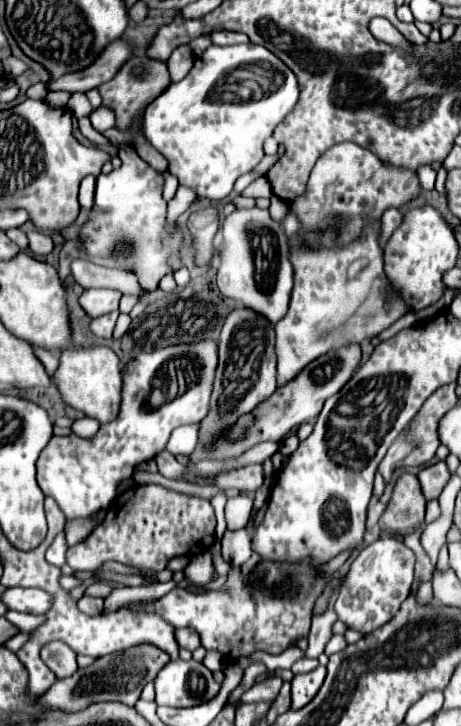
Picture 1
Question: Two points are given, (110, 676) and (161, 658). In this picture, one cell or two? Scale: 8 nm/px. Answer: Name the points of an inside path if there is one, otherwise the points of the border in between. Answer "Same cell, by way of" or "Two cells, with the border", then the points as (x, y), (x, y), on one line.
Same cell, by way of (135, 662), (151, 665)

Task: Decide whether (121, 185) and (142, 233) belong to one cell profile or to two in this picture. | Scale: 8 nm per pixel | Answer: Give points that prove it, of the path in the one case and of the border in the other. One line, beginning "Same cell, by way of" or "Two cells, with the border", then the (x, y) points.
Same cell, by way of (121, 213)

